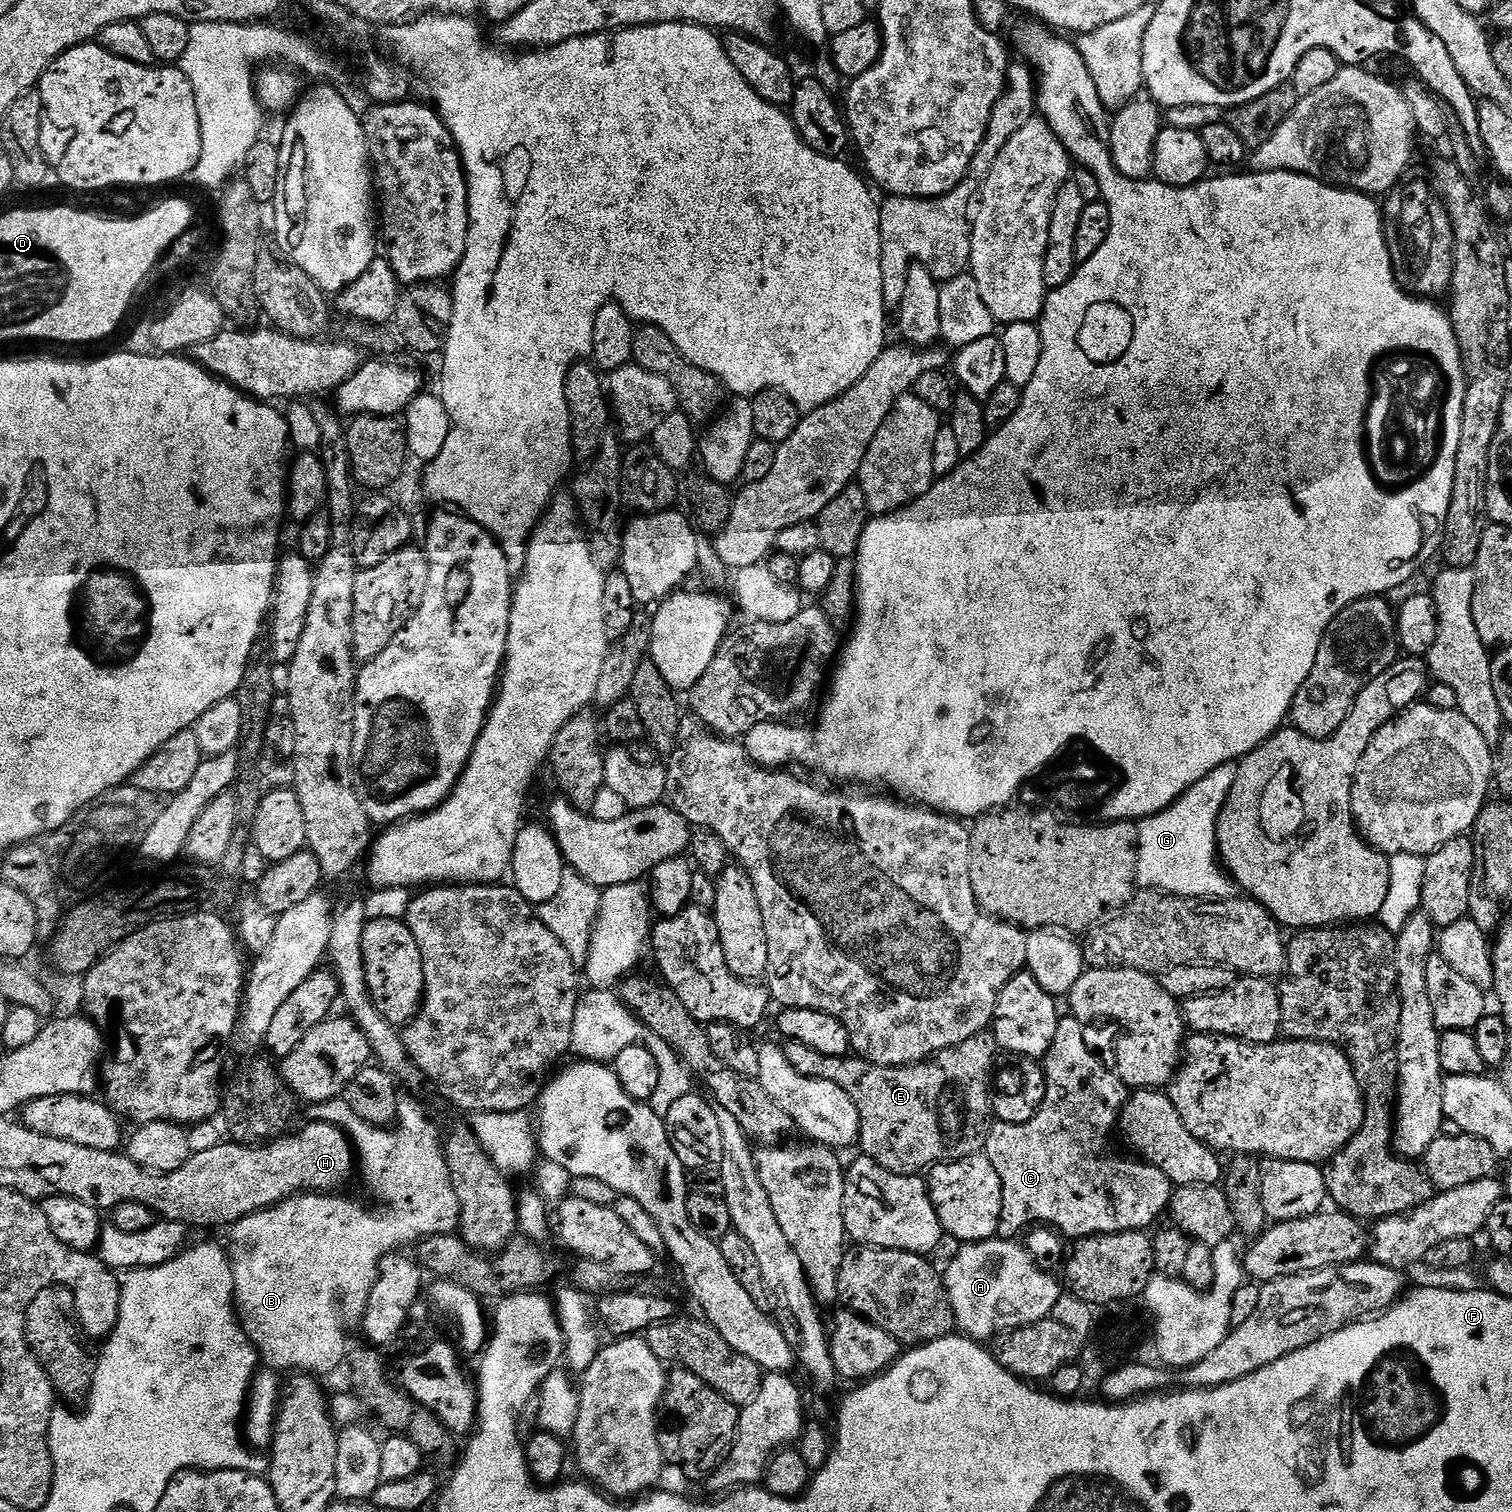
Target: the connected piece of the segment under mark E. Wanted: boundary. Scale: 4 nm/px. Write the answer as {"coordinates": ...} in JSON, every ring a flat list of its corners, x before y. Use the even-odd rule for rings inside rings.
{"coordinates":[[985,1030,966,1038,953,1048,947,1048,929,1056,920,1064,907,1064,901,1068,888,1068,885,1064,873,1064,867,1058,828,1057,822,1053,805,1051,804,1060,812,1064,811,1071,822,1080,832,1080,858,1106,860,1115,859,1147,863,1155,870,1157,878,1166,899,1176,914,1176,937,1164,951,1164,954,1160,964,1160,975,1156,985,1147,986,1133,990,1127,990,1073,992,1055,998,1052,996,1037]]}

